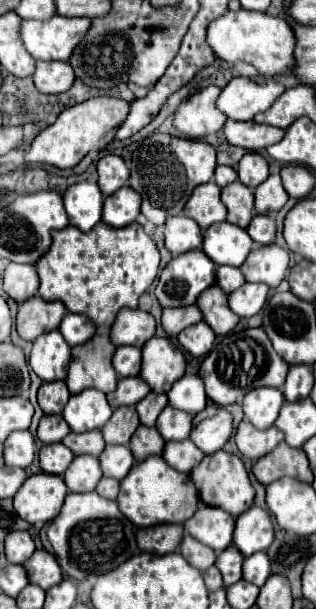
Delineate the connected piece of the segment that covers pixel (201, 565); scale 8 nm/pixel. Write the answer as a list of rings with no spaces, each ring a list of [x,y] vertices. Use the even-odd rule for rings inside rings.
[[[185,535],[183,541],[181,541],[181,547],[179,547],[179,553],[193,565],[197,567],[199,571],[205,571],[207,567],[211,567],[217,559],[215,551],[203,543],[199,543],[197,539],[193,539],[191,535]]]

